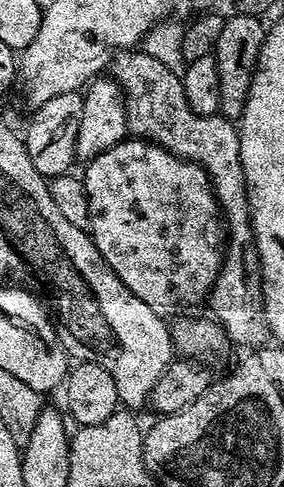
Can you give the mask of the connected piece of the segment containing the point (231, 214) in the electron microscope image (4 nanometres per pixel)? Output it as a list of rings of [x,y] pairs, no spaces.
[[[123,50],[114,57],[113,79],[123,90],[127,101],[127,131],[132,137],[160,144],[174,156],[192,160],[204,168],[215,188],[229,243],[223,265],[209,297],[214,319],[223,327],[231,344],[244,344],[244,349],[268,343],[267,323],[263,320],[263,278],[259,270],[259,253],[252,247],[255,232],[251,228],[251,203],[247,197],[245,170],[242,166],[238,127],[222,114],[202,116],[189,106],[180,73],[169,70],[148,52]]]

